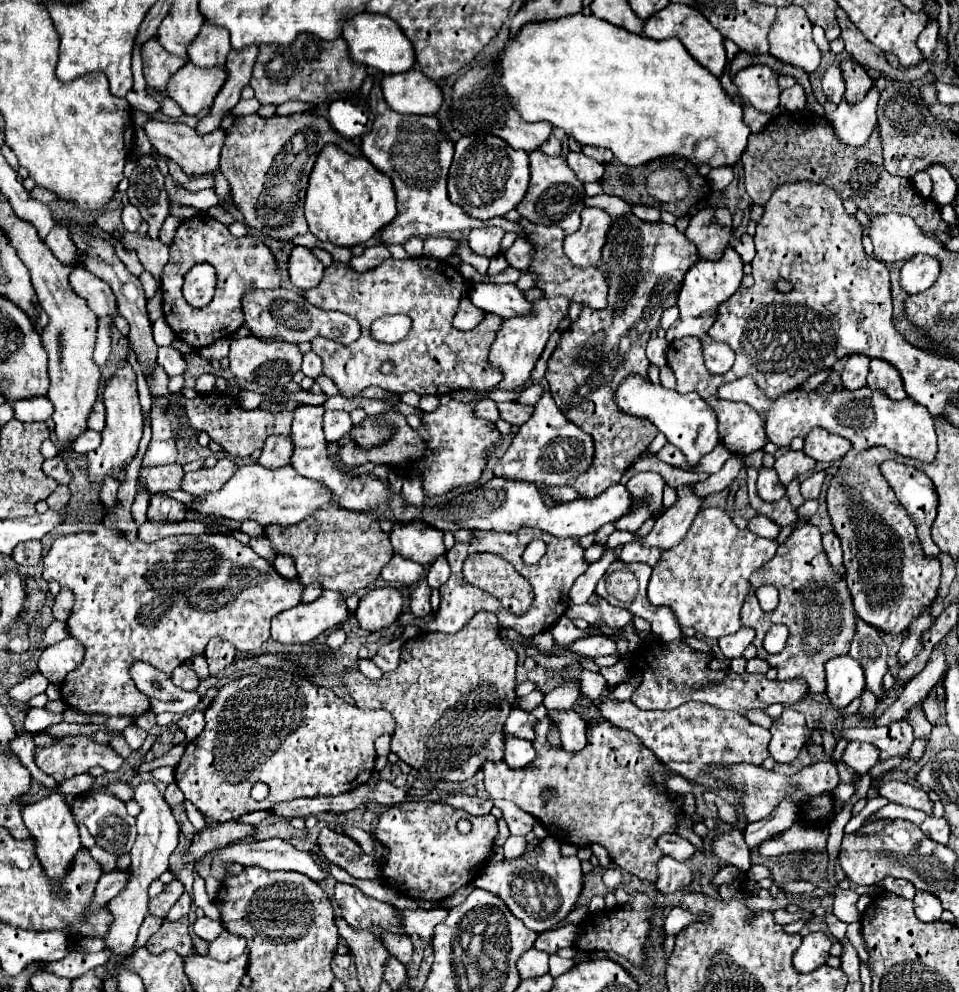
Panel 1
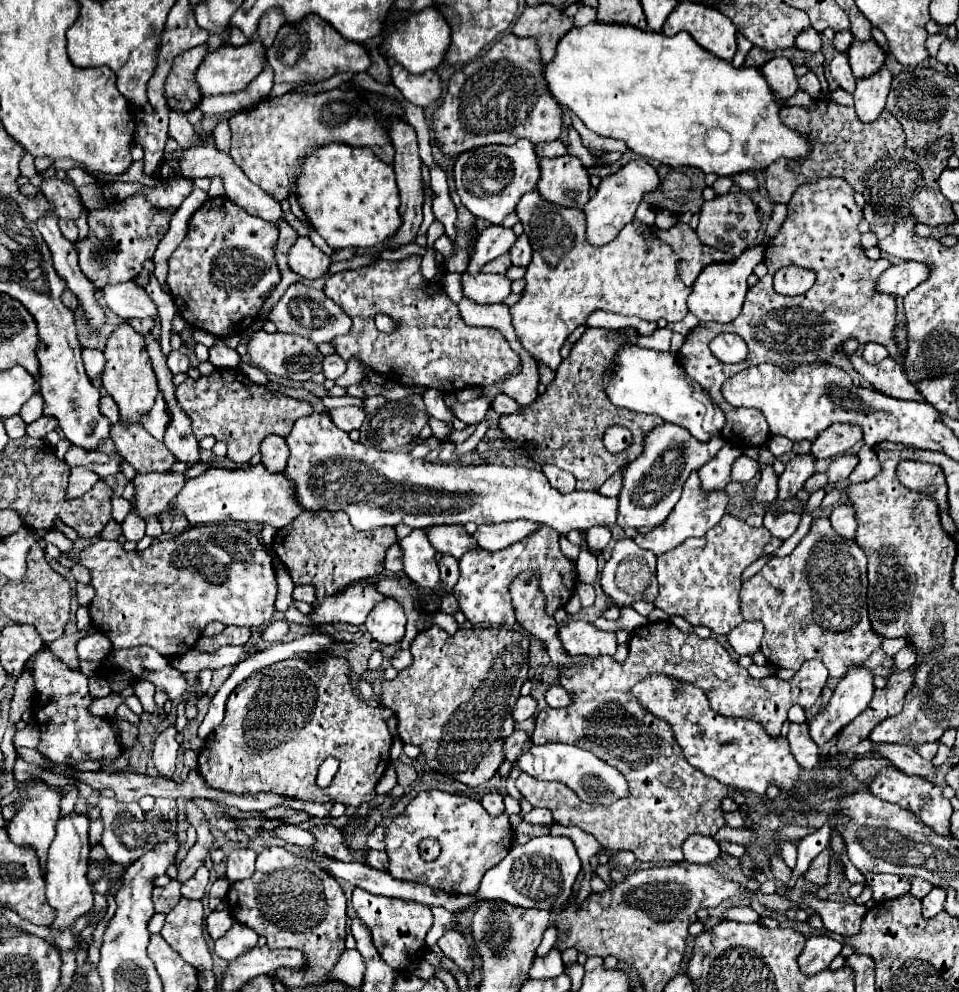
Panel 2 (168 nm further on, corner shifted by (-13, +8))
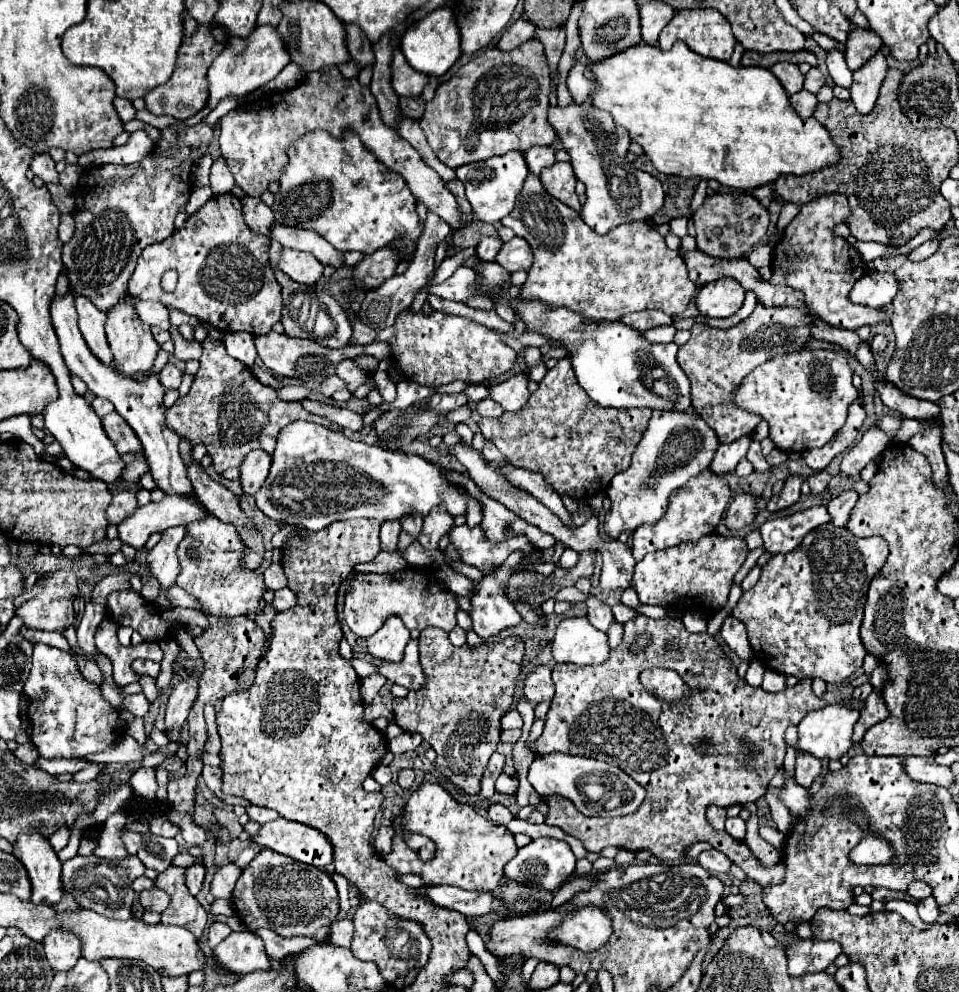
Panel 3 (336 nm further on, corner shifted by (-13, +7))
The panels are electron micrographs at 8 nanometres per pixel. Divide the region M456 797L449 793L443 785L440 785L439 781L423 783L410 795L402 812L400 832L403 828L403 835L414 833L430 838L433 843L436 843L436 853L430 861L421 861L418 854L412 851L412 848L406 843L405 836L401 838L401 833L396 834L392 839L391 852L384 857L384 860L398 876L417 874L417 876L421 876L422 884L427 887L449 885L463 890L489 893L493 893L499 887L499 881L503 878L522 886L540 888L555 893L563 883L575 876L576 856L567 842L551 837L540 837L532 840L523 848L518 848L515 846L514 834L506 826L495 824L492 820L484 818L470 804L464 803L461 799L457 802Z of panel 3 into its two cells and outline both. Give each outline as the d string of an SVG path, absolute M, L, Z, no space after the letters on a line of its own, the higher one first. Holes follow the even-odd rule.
M439 781L419 785L404 806L399 828L400 832L403 828L403 835L414 833L430 838L433 843L436 843L436 853L430 861L421 861L418 854L412 851L412 848L406 843L405 836L401 838L401 833L398 833L393 837L391 852L384 857L384 860L398 876L401 874L421 876L422 884L427 887L449 885L463 890L493 893L499 887L499 881L504 878L505 863L513 859L518 852L518 847L515 846L513 839L514 834L506 826L495 824L492 820L479 815L476 808L464 803L463 800L459 799L457 802L456 797L449 793L443 785L440 785Z
M540 837L523 848L518 848L516 856L505 863L504 878L522 886L555 893L563 883L575 876L575 862L576 856L567 842L551 837Z

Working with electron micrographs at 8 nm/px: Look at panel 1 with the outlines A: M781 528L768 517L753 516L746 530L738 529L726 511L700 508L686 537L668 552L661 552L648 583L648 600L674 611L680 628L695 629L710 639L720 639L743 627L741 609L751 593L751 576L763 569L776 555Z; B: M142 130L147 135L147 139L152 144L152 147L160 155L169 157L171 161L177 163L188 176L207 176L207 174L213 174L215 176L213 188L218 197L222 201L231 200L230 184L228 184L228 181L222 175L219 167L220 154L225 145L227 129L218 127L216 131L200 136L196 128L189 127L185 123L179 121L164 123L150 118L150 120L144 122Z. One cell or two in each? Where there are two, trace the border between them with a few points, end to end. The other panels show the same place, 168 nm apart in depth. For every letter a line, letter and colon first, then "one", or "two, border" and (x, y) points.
A: two, border (746, 528), (765, 538), (776, 539)
B: one

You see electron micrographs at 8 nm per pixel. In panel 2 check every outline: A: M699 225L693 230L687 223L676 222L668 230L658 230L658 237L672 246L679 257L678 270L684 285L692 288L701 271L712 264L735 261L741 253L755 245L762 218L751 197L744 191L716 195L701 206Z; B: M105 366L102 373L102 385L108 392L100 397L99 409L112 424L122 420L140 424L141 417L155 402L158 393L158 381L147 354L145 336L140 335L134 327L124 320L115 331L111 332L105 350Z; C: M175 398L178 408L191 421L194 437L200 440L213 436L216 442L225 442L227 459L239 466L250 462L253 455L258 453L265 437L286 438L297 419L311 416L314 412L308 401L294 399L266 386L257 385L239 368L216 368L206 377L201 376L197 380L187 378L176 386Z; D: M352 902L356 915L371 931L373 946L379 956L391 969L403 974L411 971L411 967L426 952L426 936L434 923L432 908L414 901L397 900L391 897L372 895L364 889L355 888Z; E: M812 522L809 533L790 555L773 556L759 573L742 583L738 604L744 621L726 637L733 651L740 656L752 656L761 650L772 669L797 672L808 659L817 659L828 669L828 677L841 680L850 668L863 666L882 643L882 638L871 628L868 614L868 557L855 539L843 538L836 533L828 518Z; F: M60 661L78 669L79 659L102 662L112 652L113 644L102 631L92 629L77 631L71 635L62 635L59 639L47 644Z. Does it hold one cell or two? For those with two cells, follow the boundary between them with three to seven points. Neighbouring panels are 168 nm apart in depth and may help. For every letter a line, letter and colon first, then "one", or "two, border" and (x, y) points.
A: two, border (695, 230), (697, 238), (703, 244), (724, 250), (736, 257)
B: two, border (108, 393), (116, 402), (120, 419)
C: one
D: one
E: two, border (744, 620), (757, 619), (762, 624), (763, 633), (759, 646), (760, 649)
F: two, border (91, 631), (75, 646), (79, 658)

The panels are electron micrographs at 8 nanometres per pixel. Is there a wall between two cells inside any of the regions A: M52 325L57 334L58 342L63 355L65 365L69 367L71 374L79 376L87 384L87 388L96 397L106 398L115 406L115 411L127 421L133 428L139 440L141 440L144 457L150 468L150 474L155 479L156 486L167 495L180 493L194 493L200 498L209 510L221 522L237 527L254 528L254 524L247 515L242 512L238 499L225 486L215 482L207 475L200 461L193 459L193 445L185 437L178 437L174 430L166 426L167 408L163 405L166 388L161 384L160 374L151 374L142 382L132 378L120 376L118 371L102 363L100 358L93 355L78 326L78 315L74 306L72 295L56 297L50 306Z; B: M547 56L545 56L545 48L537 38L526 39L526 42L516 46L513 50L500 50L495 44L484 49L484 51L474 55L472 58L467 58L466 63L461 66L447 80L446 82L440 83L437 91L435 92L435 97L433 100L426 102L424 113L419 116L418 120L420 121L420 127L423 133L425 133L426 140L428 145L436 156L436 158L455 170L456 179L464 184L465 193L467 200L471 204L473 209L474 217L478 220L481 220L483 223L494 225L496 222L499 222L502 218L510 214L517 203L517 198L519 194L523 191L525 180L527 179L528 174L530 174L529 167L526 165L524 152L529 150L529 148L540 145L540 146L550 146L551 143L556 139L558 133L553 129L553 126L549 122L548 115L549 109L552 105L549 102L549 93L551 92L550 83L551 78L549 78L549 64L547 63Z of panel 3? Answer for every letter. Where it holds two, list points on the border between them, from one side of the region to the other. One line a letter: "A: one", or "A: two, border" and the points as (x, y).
A: two, border (180, 437), (177, 447), (180, 458), (185, 466), (185, 474), (190, 481), (193, 491)
B: two, border (523, 152), (518, 149), (512, 149), (502, 155), (463, 164), (455, 170)

